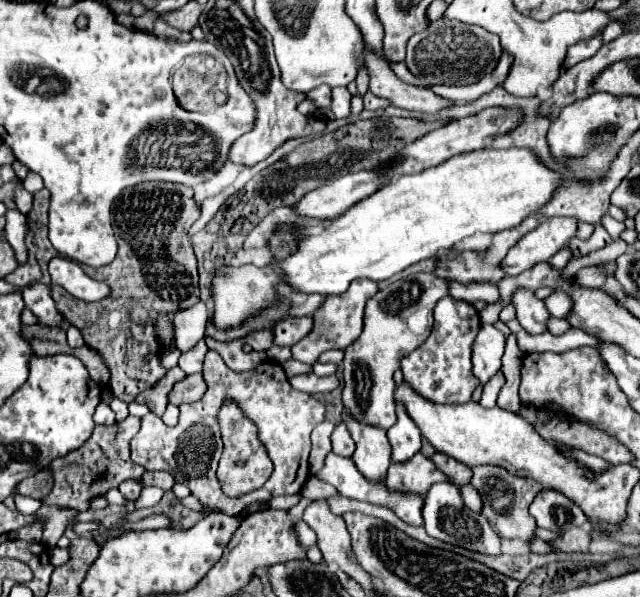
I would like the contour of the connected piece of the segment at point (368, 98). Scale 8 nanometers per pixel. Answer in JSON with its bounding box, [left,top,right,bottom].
[362,90,390,110]

